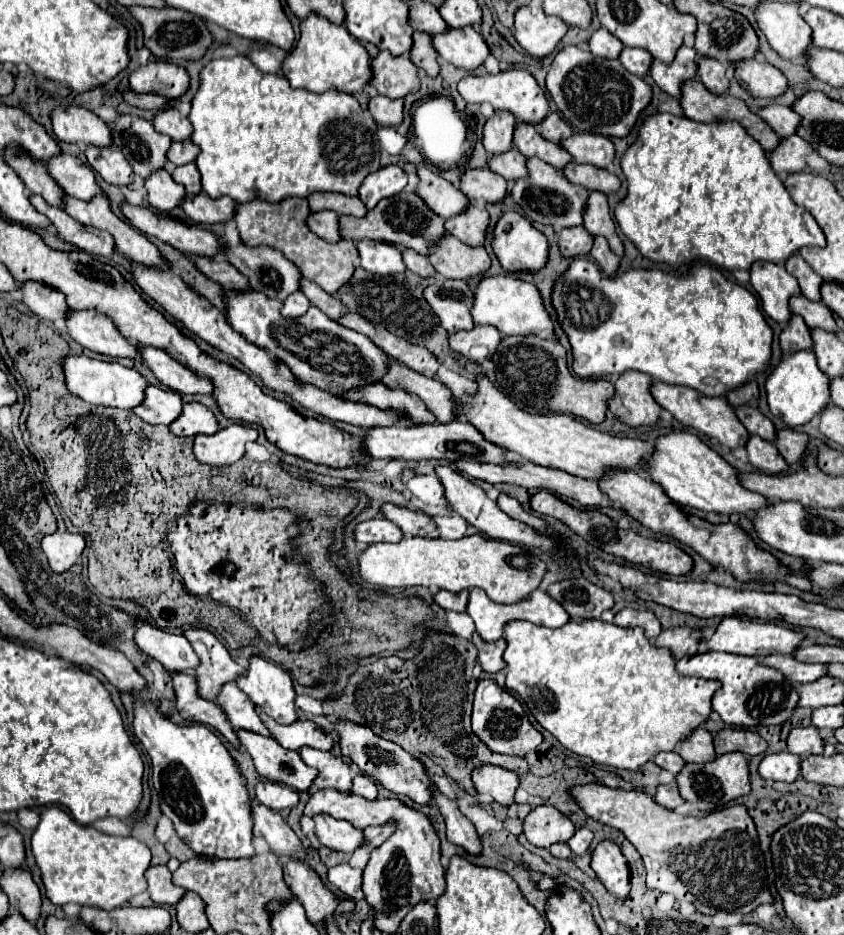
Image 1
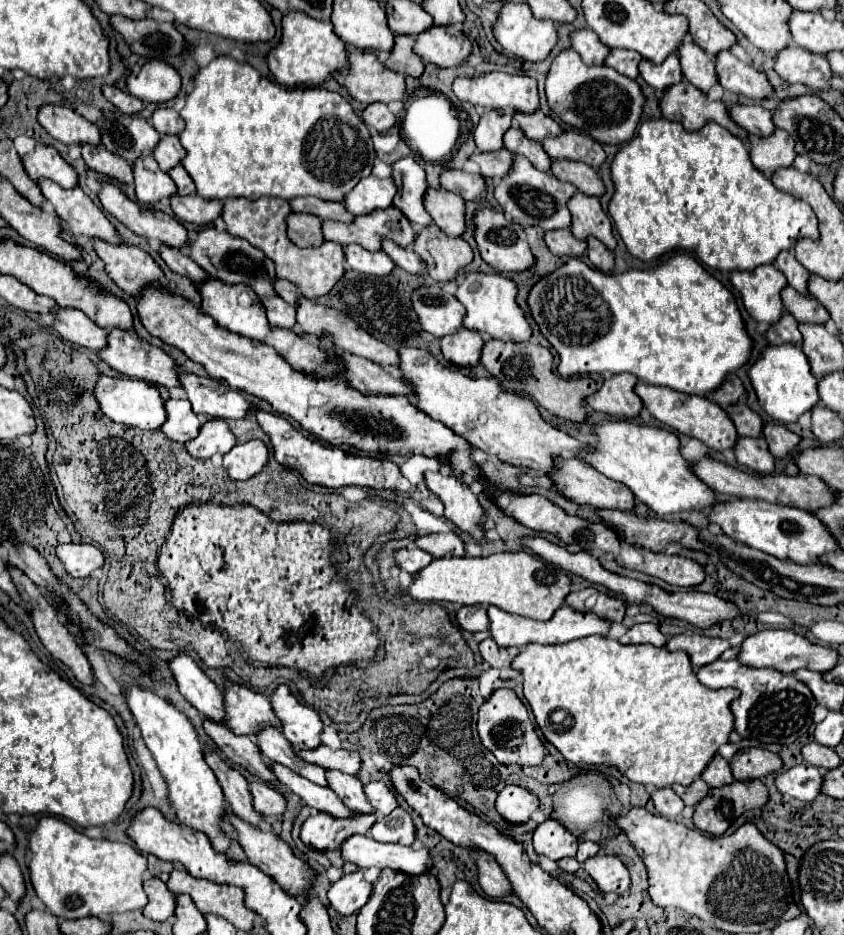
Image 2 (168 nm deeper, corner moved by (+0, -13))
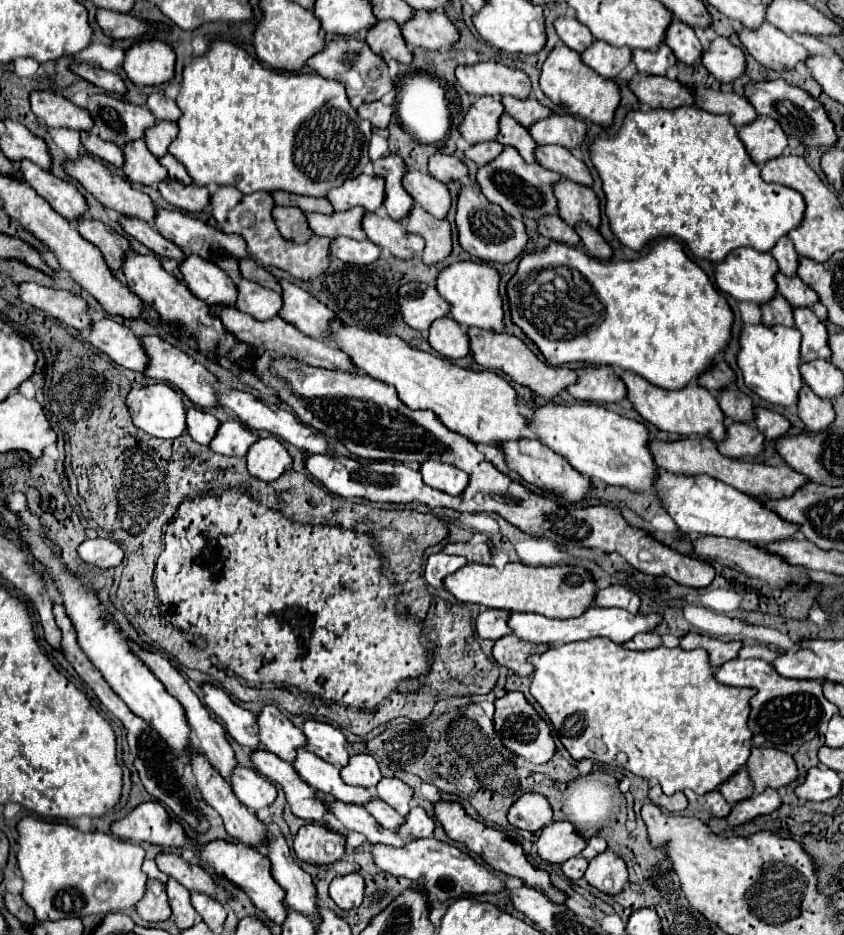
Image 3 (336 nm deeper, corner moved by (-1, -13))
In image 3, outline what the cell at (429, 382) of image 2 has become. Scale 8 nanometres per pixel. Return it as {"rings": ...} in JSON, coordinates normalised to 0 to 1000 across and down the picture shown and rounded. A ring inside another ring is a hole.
{"rings":[[[393,345],[393,367],[415,380],[422,395],[448,407],[467,412],[472,425],[486,437],[509,437],[536,461],[552,465],[564,476],[592,480],[597,472],[621,470],[628,448],[614,435],[611,416],[583,397],[557,397],[526,386],[512,378],[488,373],[474,360],[457,360],[417,348]]]}

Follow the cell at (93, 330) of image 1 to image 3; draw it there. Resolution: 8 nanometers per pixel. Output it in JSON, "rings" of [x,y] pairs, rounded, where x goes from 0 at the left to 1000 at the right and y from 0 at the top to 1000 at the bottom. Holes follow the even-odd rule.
{"rings":[[[182,358],[166,360],[166,367],[168,367],[171,378],[175,382],[175,390],[168,397],[168,401],[180,403],[180,405],[192,407],[192,410],[201,410],[206,416],[211,416],[213,420],[218,420],[227,431],[232,431],[237,435],[256,435],[256,416],[254,416],[256,403],[244,393],[239,393],[237,388],[232,388],[218,375],[209,373],[206,369],[197,367],[197,365],[192,365],[192,363],[182,360]]]}

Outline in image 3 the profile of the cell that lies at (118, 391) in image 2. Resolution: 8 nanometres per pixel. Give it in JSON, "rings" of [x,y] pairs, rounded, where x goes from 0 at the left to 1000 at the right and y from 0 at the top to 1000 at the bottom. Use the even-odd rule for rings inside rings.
{"rings":[[[194,410],[156,414],[149,420],[149,435],[156,452],[175,465],[206,470],[218,463],[216,422]]]}

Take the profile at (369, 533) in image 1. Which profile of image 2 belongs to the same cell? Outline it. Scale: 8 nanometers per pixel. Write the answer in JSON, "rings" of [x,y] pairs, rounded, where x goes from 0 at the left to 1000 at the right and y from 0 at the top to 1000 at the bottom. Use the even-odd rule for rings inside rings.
{"rings":[[[475,587],[475,589],[468,591],[470,604],[473,604],[477,611],[487,613],[487,615],[494,615],[494,613],[496,613],[501,606],[506,606],[506,602],[511,602],[513,598],[515,598],[515,596],[508,594],[508,591],[501,589],[501,587]]]}

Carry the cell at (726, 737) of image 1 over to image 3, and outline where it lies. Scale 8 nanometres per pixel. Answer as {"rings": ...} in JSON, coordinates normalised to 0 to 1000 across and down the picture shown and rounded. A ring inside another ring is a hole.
{"rings":[[[910,799],[891,801],[889,812],[884,814],[884,825],[893,837],[896,848],[905,846],[908,842],[929,842],[945,831],[945,822],[941,818],[938,807]]]}

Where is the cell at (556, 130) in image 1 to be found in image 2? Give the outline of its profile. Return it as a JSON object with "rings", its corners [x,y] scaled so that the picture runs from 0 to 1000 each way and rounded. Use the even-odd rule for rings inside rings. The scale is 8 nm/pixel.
{"rings":[[[613,119],[610,129],[620,138],[620,142],[632,151],[643,151],[648,144],[662,144],[667,140],[655,125],[643,123],[641,119],[634,119],[629,123],[620,123],[617,119]]]}

